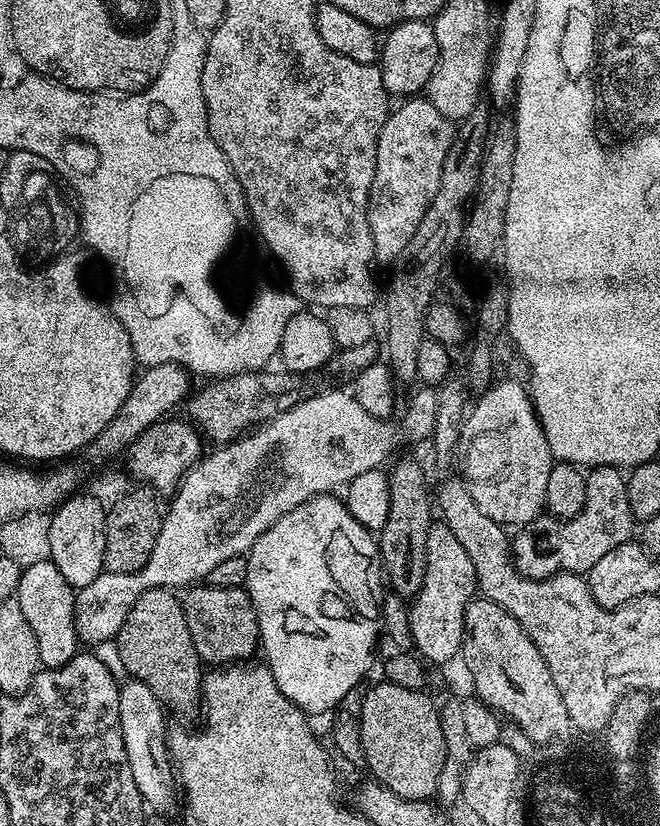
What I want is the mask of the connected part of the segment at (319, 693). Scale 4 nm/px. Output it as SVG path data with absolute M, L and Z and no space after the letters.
M336 494L315 496L306 502L302 502L294 510L282 514L282 518L278 518L278 522L274 522L274 526L270 526L264 531L254 542L252 549L246 553L248 562L246 591L248 597L252 599L252 605L256 611L256 621L260 627L258 644L262 649L262 656L264 652L265 657L263 656L263 659L266 661L268 669L272 671L272 677L278 686L278 690L282 690L282 694L286 694L288 701L302 709L305 714L313 714L312 712L331 713L338 706L338 702L342 702L342 698L346 698L346 693L354 690L354 686L362 683L365 679L363 676L367 674L368 667L372 664L372 651L376 648L376 639L382 636L382 617L380 614L382 561L378 540L373 533L362 526L362 522L358 522L358 518L354 518L354 514L350 514L347 503L341 497L339 500L338 497L339 495Z

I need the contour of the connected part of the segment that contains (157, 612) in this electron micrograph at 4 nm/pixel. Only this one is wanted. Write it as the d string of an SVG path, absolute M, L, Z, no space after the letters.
M152 588L143 592L130 606L126 614L126 622L122 622L120 633L117 634L114 647L120 655L120 664L129 673L131 679L138 682L146 682L150 690L159 698L169 713L192 712L202 700L202 661L200 655L194 650L194 638L190 638L190 630L186 626L186 614L184 605L176 600L167 588Z

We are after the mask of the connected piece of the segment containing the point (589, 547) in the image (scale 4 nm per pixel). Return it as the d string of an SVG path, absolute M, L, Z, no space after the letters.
M611 464L593 467L586 476L586 502L578 515L569 520L557 520L555 516L541 514L521 527L515 533L517 536L511 537L512 562L516 569L522 576L535 580L545 580L559 572L586 574L594 566L594 562L598 562L598 558L603 558L605 554L610 554L610 550L629 543L634 536L634 517L626 498L627 485L628 481L621 469Z

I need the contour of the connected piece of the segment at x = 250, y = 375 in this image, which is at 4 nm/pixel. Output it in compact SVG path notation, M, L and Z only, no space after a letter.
M257 370L254 372L240 372L236 376L226 376L223 378L213 379L205 386L201 392L193 391L186 401L186 409L188 408L187 419L205 437L208 436L213 441L213 445L229 444L232 440L252 431L253 428L265 424L267 420L273 420L278 414L282 414L286 410L290 410L295 404L302 403L306 398L304 392L305 377L299 372L285 372L277 370L277 372L268 372L269 370Z

